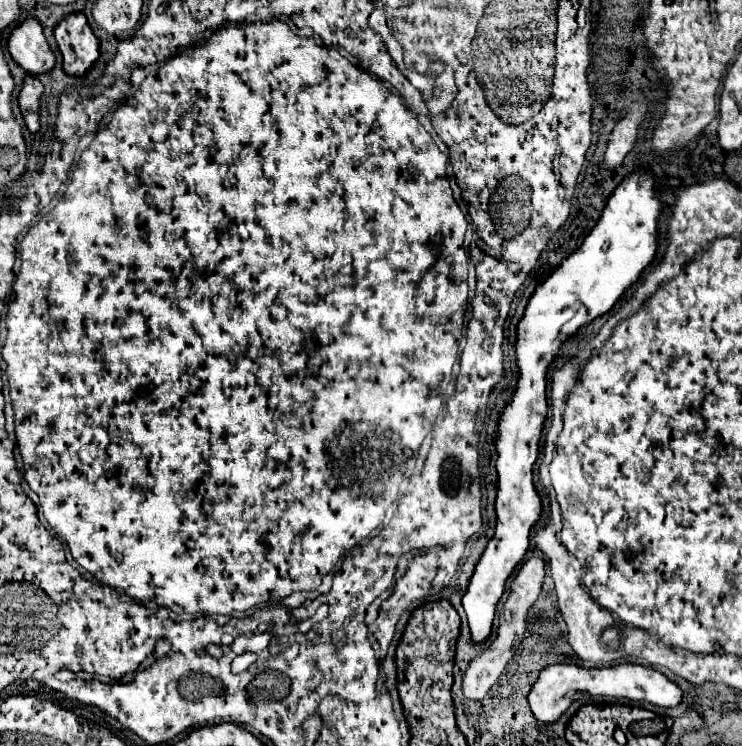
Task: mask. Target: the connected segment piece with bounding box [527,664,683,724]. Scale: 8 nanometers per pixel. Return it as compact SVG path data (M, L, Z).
M555 664L541 670L539 680L533 684L527 700L533 716L541 724L553 724L561 718L561 714L573 704L571 696L575 692L587 692L591 696L613 696L613 698L629 698L629 700L647 700L655 706L673 708L681 702L683 692L677 684L667 680L659 670L645 668L639 664L619 664L609 668L583 668L575 664Z

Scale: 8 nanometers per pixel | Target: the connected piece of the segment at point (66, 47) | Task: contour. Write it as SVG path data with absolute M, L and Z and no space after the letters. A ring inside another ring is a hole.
M83 12L67 14L55 26L55 40L63 54L63 70L71 76L83 76L99 58L99 40Z

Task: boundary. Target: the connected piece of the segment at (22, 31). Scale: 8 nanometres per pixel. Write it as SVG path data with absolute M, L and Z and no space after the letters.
M25 18L11 32L7 48L11 58L29 74L49 72L55 64L55 56L45 40L43 28L37 18Z

